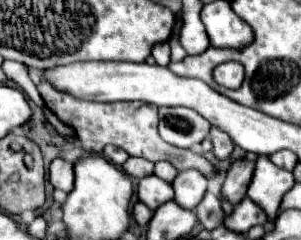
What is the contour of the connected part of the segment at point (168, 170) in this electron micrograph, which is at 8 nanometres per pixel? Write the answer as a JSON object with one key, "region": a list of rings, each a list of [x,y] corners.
{"region":[[[156,162],[154,174],[158,174],[158,178],[162,178],[162,180],[166,180],[166,182],[172,182],[178,172],[176,172],[176,168],[174,168],[170,162]]]}

